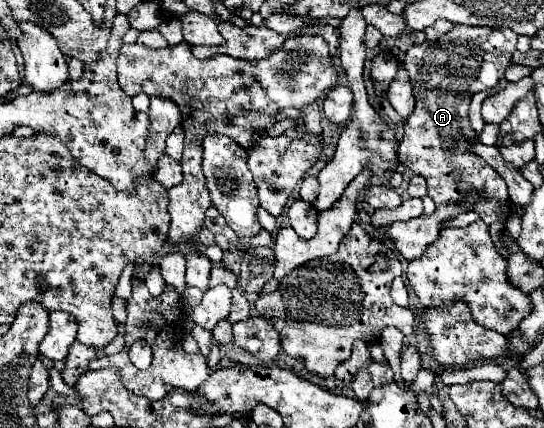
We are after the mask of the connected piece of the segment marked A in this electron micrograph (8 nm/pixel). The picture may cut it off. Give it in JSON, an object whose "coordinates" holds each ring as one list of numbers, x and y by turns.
{"coordinates":[[455,25,445,37,439,37,437,41,427,41,423,45,413,45,405,55,403,63,409,73,413,93,415,93,415,111,405,121,405,133,399,145,399,161,409,167,413,173,425,177,427,181,427,195,435,201,435,205,453,205,453,201,461,201,461,193,465,189,485,189,485,201,481,205,473,205,473,209,481,215,481,219,487,223,493,245,497,245,497,251,501,251,503,257,509,257,507,245,501,241,505,233,505,221,511,215,511,201,507,195,507,185,499,177,499,173,481,161,475,153,469,153,469,145,465,145,465,137,473,137,473,141,479,141,477,133,473,133,473,127,469,125,469,103,471,97,481,89,493,89,503,79,505,69,511,65,511,53,515,51,517,33,511,29,489,29,489,27,465,27]]}

